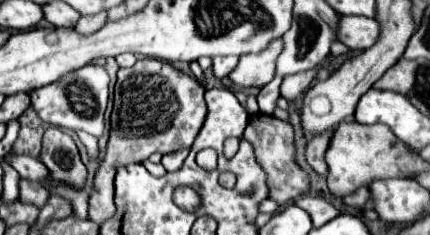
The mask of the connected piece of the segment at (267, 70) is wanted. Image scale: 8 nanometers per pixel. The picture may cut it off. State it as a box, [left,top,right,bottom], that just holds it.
[227,39,283,87]

